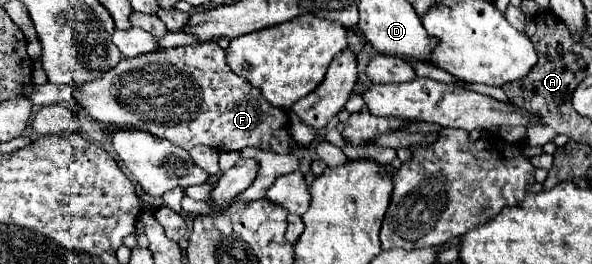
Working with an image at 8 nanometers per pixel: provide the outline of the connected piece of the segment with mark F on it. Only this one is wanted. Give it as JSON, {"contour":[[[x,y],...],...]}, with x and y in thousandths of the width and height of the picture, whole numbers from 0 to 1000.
{"contour":[[[367,159],[208,220],[194,258],[181,265],[174,295],[147,311],[133,341],[123,322],[96,326],[79,311],[63,326],[52,364],[52,386],[69,402],[130,379],[147,432],[167,462],[258,500],[309,568],[346,545],[380,576],[414,553],[465,583],[492,576],[485,424],[458,402],[441,371],[434,333],[394,280],[380,235],[380,189]]]}

